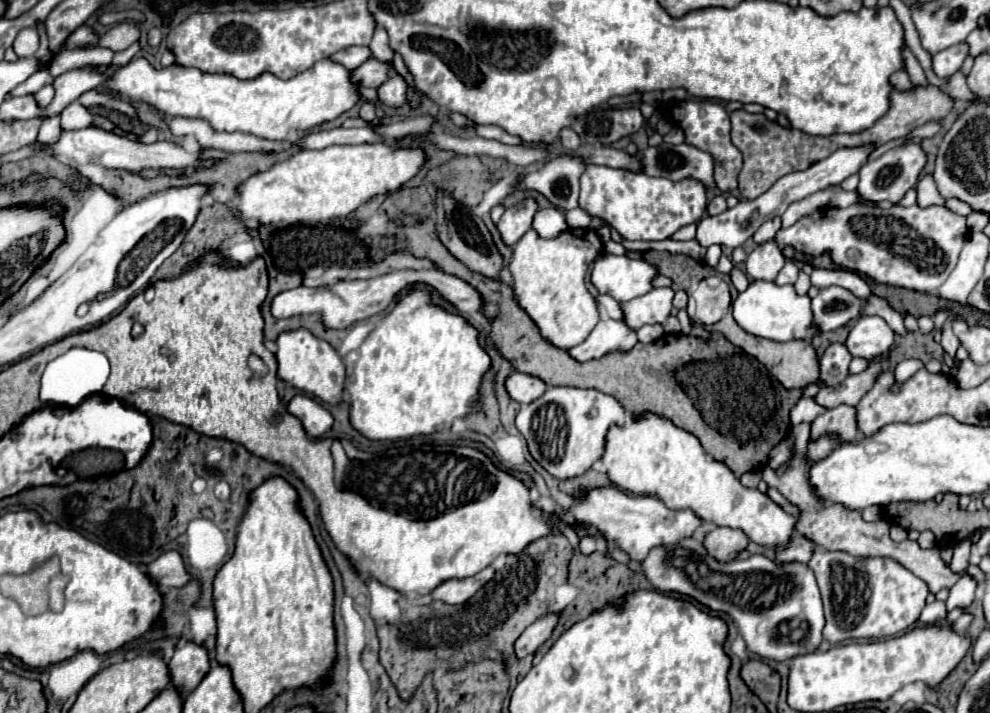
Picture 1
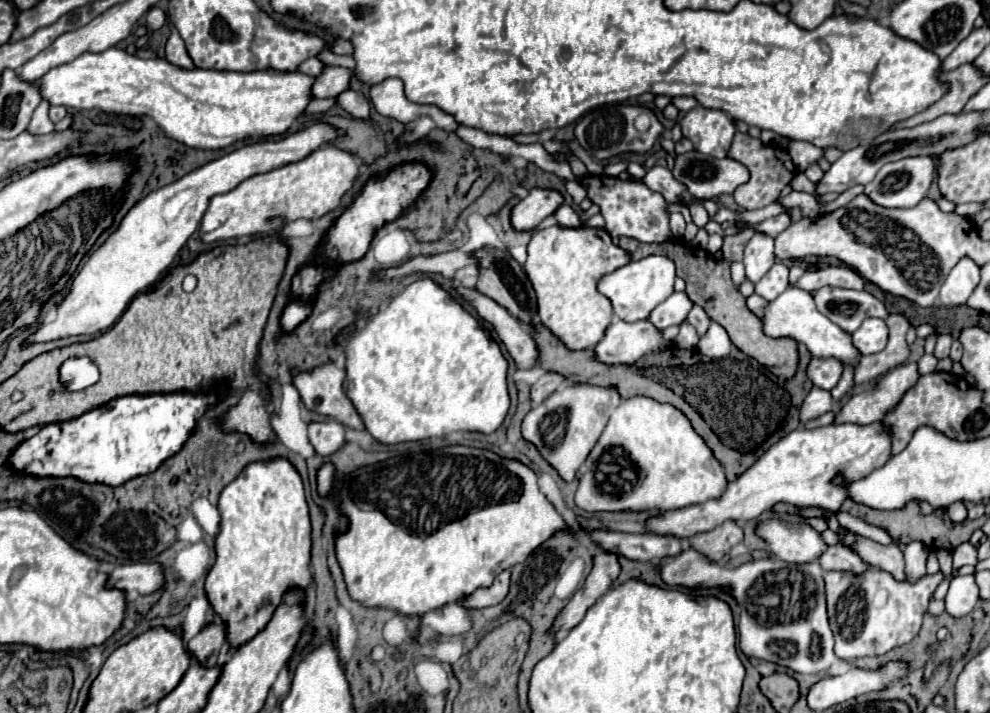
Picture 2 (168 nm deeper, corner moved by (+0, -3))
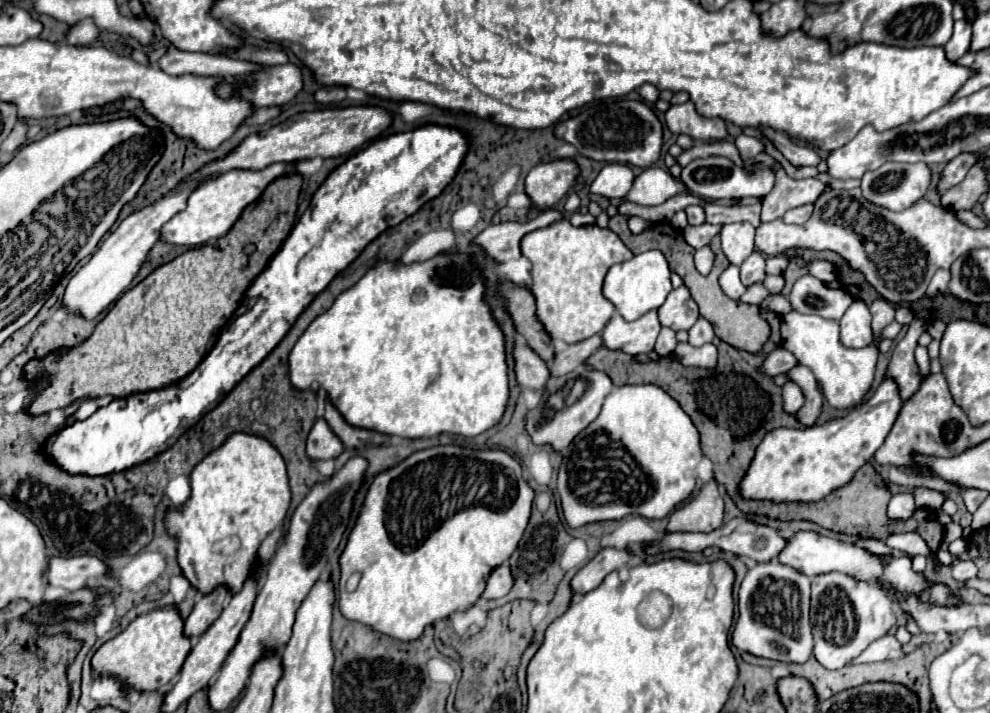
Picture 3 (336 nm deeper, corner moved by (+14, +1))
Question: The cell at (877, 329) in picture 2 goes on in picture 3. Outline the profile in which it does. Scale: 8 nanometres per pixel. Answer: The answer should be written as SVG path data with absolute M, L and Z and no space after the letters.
M856 299L852 307L844 313L840 319L840 337L846 347L866 347L872 341L872 329L870 329L872 315L864 301Z

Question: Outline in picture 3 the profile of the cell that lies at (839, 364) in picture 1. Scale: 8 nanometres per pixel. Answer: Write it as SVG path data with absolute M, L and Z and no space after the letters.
M778 347L776 351L772 351L762 367L764 373L768 375L780 375L780 373L788 373L790 369L794 369L798 365L798 359L784 347Z

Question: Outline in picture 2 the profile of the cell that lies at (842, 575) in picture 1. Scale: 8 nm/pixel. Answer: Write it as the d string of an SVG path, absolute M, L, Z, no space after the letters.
M870 569L862 575L828 571L824 581L830 629L836 639L834 651L840 659L856 659L884 655L890 649L912 641L920 631L928 601L942 581L942 575L926 575L920 583L910 585L906 581L896 581L890 573L880 569Z

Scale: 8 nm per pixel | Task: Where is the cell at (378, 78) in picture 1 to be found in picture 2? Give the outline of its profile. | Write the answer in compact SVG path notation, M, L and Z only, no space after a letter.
M324 67L322 73L314 79L312 97L326 99L326 97L338 97L344 89L348 89L348 83L354 79L354 71L344 67Z

